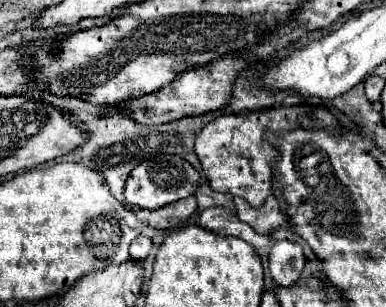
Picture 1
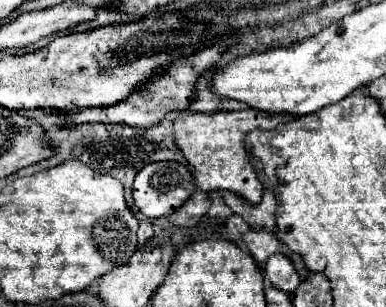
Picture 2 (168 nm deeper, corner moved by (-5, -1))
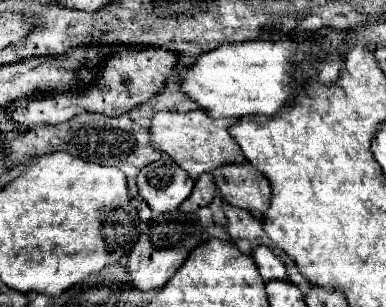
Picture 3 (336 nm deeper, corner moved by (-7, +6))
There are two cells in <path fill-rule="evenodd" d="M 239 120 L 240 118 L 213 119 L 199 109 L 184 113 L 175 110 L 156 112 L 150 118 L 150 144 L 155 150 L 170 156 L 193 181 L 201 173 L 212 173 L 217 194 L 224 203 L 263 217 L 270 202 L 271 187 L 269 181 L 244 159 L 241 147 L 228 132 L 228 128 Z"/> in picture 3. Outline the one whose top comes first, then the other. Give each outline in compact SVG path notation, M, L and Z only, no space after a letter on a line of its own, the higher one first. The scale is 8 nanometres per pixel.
M199 109L184 113L175 110L156 112L150 118L150 144L155 150L170 156L194 181L201 173L212 173L222 165L244 161L241 147L228 132L228 128L239 120L240 118L213 119Z
M247 159L239 164L215 168L212 175L217 194L224 203L263 217L270 202L271 187L269 181Z

